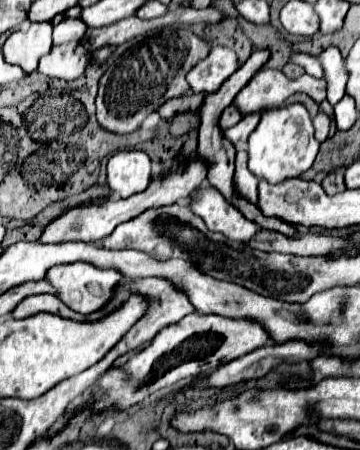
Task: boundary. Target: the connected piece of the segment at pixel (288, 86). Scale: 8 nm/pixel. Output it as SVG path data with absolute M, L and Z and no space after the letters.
M260 69L234 97L234 105L242 115L250 115L260 109L280 107L294 93L306 93L320 105L326 99L326 79L314 79L306 73L298 79L288 79L282 71Z

